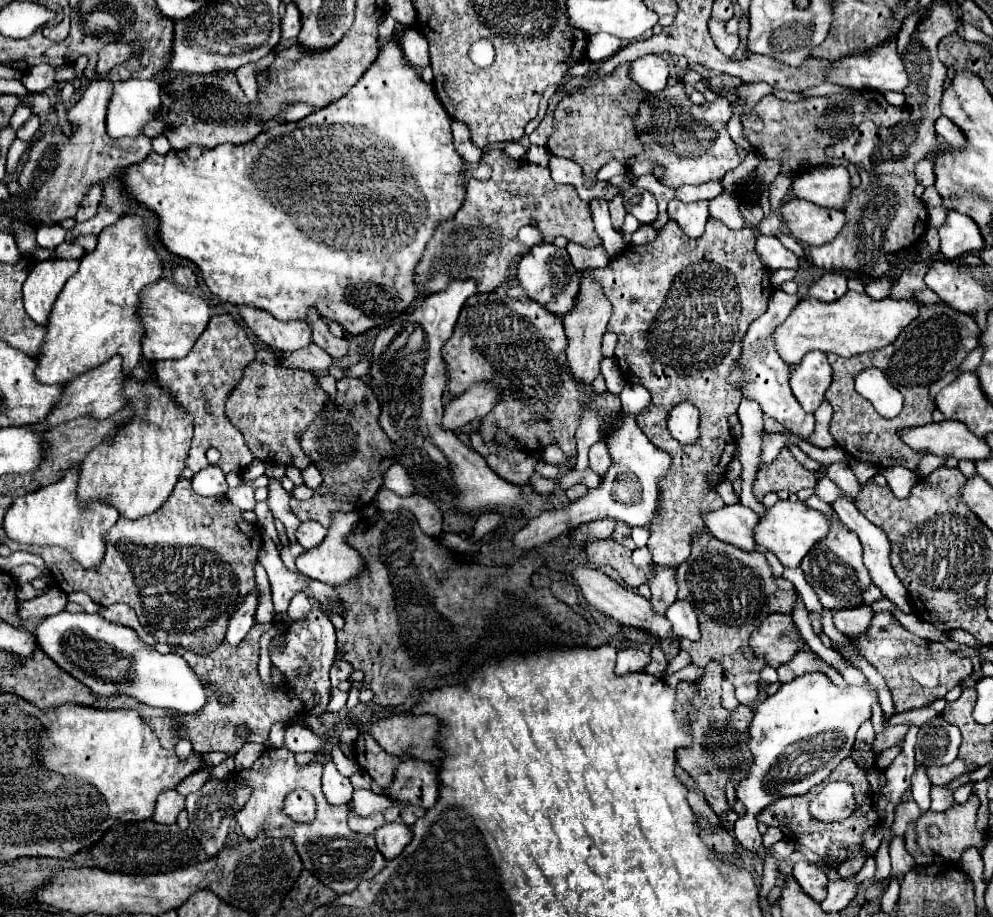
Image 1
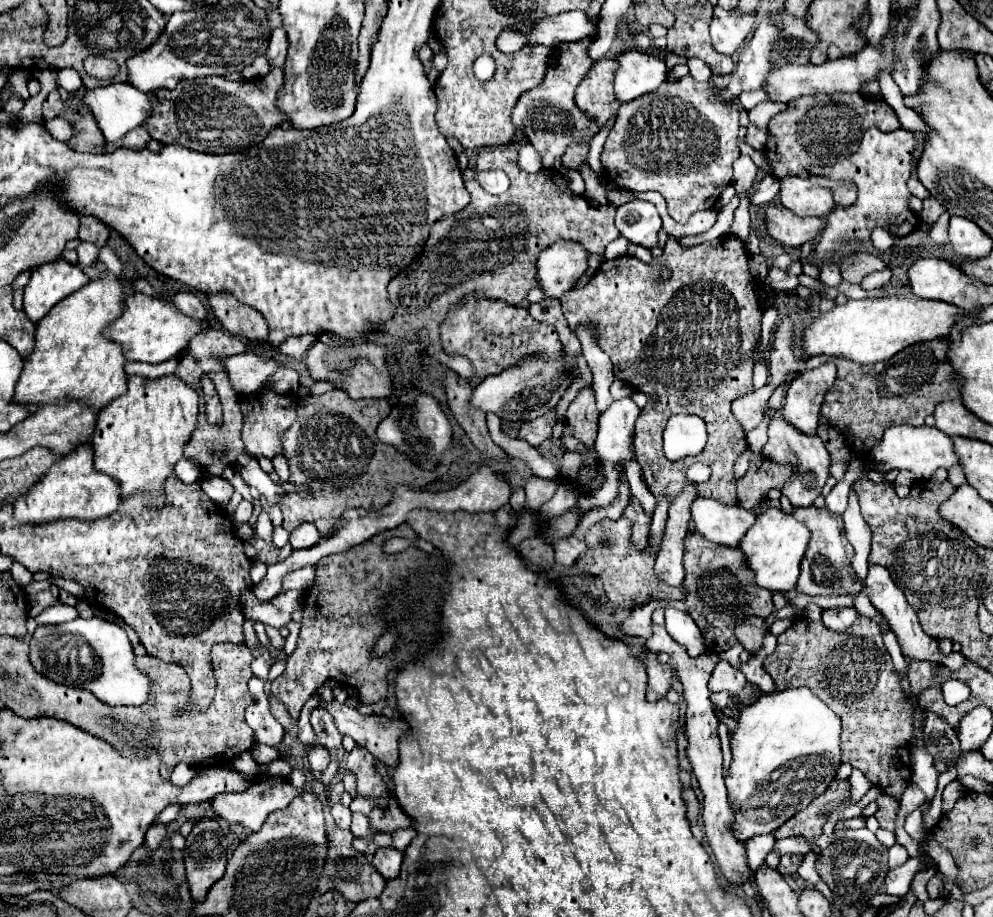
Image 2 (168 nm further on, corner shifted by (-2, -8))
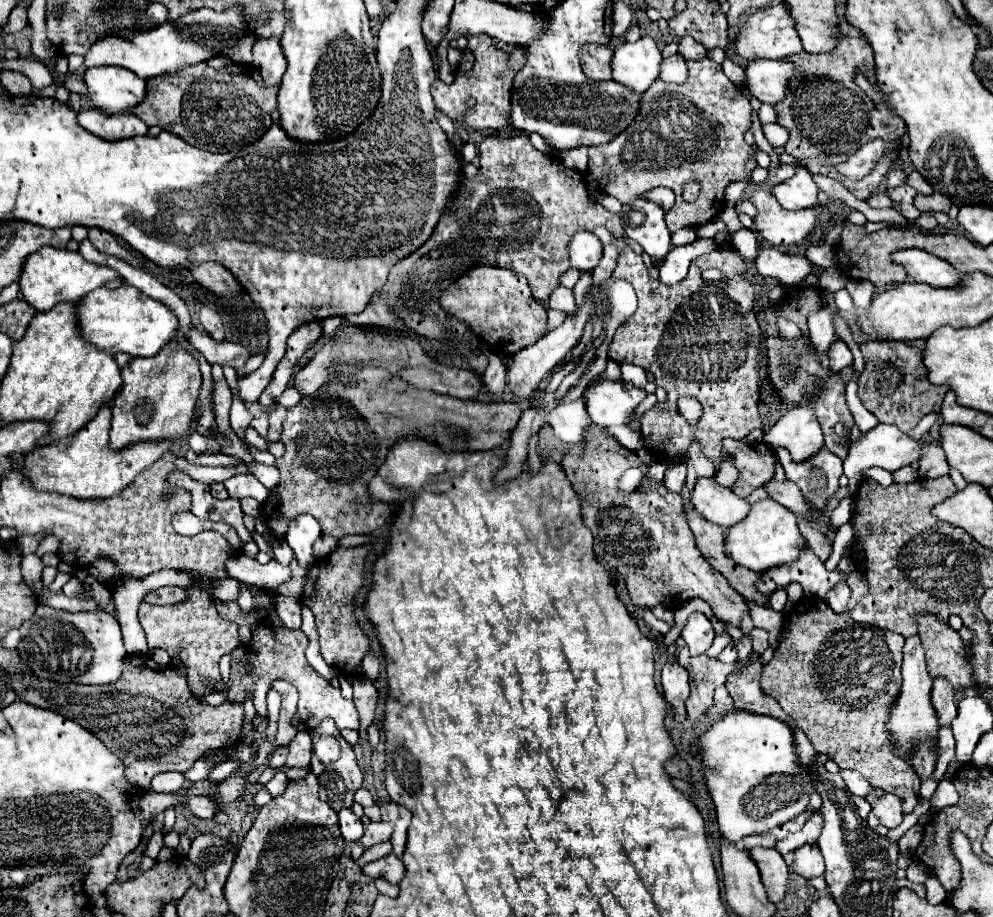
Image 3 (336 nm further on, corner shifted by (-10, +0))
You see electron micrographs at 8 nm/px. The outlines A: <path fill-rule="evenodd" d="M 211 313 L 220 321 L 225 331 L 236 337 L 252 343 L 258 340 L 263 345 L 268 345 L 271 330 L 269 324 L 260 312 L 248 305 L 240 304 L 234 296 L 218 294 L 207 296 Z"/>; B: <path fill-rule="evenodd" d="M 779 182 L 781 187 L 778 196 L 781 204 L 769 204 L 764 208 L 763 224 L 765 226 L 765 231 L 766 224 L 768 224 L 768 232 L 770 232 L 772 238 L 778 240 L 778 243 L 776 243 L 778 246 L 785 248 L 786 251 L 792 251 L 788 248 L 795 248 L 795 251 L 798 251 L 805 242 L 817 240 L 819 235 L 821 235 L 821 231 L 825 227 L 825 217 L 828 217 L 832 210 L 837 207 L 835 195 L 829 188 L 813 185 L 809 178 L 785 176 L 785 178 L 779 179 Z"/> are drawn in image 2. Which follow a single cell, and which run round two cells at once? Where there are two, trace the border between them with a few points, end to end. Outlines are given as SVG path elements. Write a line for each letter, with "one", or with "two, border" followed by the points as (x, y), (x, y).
A: one
B: two, border (780, 204), (783, 204), (798, 215), (818, 216), (824, 219)

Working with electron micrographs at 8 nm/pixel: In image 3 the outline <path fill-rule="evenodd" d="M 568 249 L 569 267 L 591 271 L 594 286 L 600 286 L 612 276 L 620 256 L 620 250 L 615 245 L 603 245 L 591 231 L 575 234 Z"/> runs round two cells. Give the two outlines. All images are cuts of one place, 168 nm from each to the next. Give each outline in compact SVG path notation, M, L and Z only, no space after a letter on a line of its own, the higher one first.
M581 231L569 242L569 267L593 271L602 258L603 244L591 231Z
M611 244L603 245L602 252L598 266L591 272L594 286L600 286L604 280L608 280L612 276L612 272L618 264L618 256L620 256L620 250Z

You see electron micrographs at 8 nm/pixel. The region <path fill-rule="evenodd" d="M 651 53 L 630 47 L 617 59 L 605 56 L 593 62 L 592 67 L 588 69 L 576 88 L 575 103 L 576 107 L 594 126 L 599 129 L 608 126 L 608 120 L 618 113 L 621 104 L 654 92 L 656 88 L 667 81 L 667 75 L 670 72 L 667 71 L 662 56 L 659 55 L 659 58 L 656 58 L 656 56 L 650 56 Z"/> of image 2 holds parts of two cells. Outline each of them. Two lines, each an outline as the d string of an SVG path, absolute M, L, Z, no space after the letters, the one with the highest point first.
M630 47L617 58L614 88L616 98L621 104L654 92L667 81L670 72L667 71L662 56L656 58L650 56L651 53Z
M605 56L593 62L576 88L576 107L599 129L608 126L608 120L618 113L621 105L614 88L617 68L617 59Z

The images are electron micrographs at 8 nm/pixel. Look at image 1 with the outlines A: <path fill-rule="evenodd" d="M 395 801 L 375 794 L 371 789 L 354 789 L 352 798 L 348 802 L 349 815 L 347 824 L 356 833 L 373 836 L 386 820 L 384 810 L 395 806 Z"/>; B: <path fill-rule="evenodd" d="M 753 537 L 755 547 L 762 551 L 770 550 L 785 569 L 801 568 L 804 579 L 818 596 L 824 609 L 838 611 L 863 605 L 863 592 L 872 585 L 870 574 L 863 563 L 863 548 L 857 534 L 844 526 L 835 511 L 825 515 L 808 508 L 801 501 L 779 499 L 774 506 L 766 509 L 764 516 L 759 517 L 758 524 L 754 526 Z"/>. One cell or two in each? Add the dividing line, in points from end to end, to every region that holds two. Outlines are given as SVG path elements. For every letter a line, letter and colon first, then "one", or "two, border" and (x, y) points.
A: two, border (382, 813), (376, 811), (365, 817), (359, 817), (355, 814), (349, 815)
B: two, border (826, 515), (827, 532), (801, 558), (799, 566)

